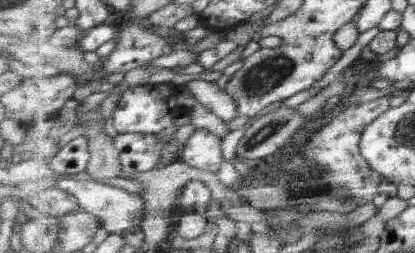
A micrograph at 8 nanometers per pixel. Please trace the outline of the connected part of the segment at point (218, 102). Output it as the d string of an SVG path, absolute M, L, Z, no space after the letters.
M193 80L187 86L198 102L215 111L222 119L233 120L239 116L241 105L225 89L221 90L216 83L212 84L207 80Z

